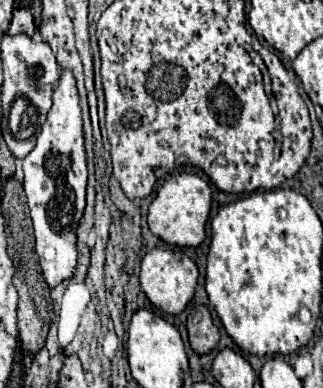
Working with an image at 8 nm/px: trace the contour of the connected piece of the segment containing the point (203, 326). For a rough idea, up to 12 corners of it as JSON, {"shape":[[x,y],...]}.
{"shape":[[197,304],[187,314],[189,344],[207,354],[219,342],[207,306]]}

